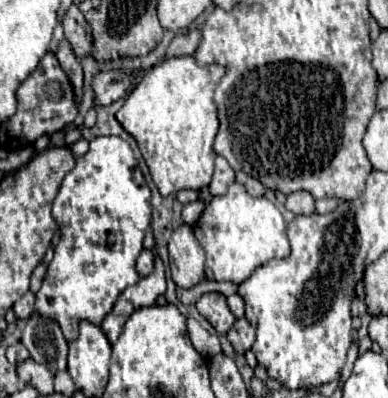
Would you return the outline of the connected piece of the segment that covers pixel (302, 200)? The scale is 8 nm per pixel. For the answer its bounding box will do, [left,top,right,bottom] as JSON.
[286,192,314,214]

